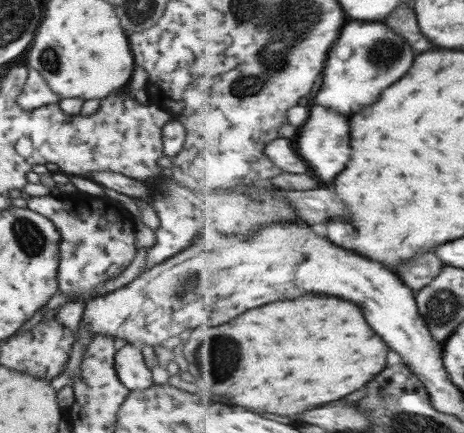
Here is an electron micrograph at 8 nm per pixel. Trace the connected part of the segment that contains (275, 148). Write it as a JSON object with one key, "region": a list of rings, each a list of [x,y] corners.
{"region":[[[279,138],[266,146],[267,158],[275,162],[282,172],[310,173],[308,162],[302,160],[293,138]]]}

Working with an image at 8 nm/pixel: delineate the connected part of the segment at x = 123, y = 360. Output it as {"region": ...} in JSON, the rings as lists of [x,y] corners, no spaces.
{"region":[[[126,344],[114,354],[114,369],[119,382],[134,391],[154,384],[148,364],[141,357],[140,345]]]}

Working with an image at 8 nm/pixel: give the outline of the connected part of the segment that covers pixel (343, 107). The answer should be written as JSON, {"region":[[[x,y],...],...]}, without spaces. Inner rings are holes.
{"region":[[[351,22],[341,32],[341,40],[336,42],[329,53],[329,64],[325,66],[323,88],[317,94],[317,104],[336,110],[345,116],[357,114],[365,106],[379,100],[385,88],[401,80],[415,62],[415,50],[411,44],[397,36],[389,25],[379,22]]]}

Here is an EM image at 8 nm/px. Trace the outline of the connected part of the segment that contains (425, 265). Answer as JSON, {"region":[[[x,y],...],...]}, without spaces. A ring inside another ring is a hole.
{"region":[[[429,252],[429,254],[417,256],[417,260],[413,260],[413,264],[403,264],[399,274],[409,284],[409,288],[419,292],[439,276],[442,268],[443,262],[435,254]]]}

